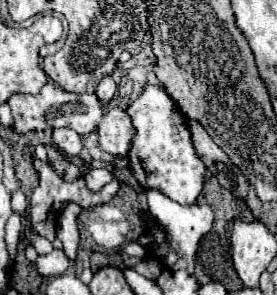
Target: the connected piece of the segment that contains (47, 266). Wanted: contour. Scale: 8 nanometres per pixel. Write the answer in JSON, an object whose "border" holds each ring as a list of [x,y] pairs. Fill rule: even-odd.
{"border":[[[53,249],[49,255],[41,255],[37,257],[37,269],[43,277],[57,277],[63,275],[69,269],[71,261],[67,259],[67,255],[63,251]]]}

